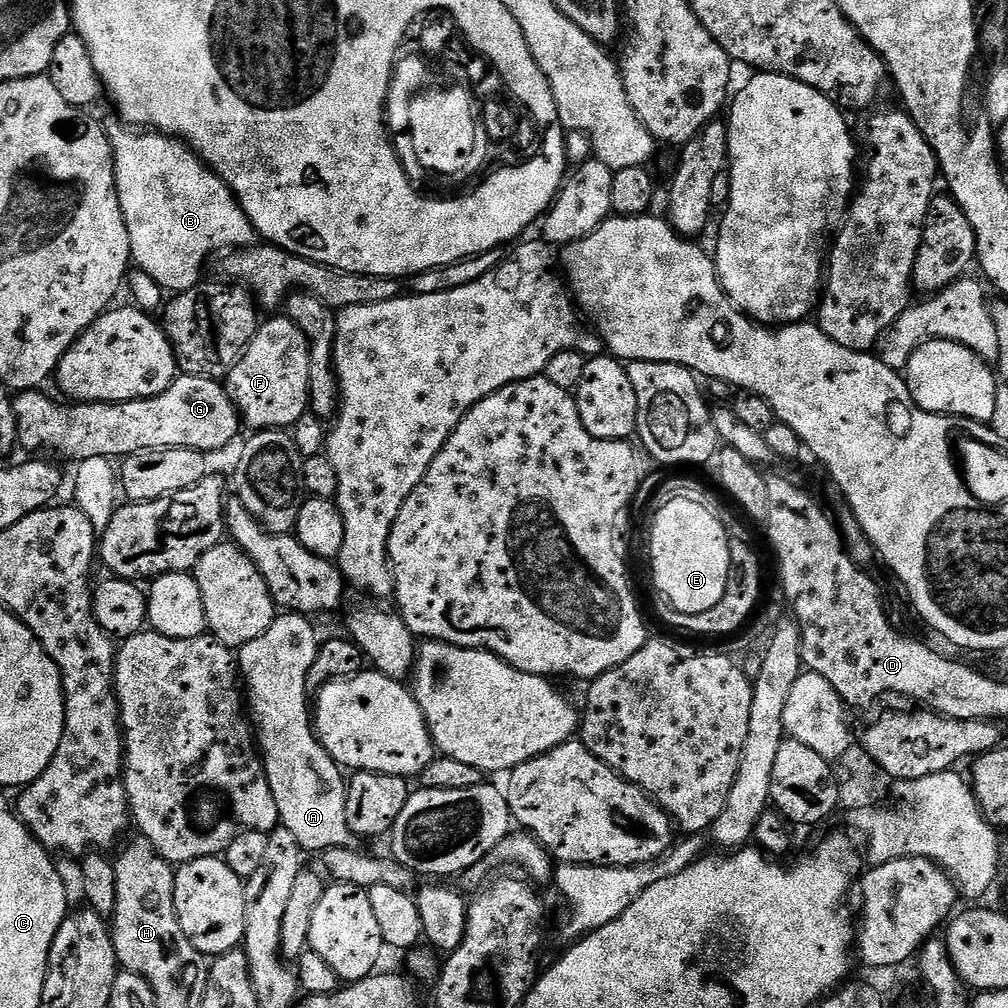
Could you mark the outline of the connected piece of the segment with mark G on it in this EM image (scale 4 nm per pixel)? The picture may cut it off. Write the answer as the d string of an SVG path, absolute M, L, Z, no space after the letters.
M183 374L177 375L174 383L168 387L165 392L157 396L151 396L145 400L131 400L125 404L89 404L87 402L64 402L68 404L55 404L48 396L43 396L43 391L33 390L31 392L21 392L12 401L12 409L16 415L16 435L18 437L19 447L25 448L28 454L48 454L44 452L53 452L56 456L61 456L64 460L72 460L72 462L79 462L88 458L123 458L130 454L138 454L145 452L148 448L185 448L186 450L194 450L195 452L202 452L211 454L216 452L219 448L224 448L242 429L242 421L240 413L236 411L236 407L232 404L231 398L228 396L227 387L221 381L211 380L210 378L202 378L201 376L185 376Z

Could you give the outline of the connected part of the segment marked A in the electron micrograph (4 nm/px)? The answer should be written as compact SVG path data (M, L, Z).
M284 612L277 615L270 630L248 643L238 652L238 670L244 685L248 714L264 762L264 773L270 784L275 805L278 806L281 827L290 831L300 848L307 853L322 854L331 848L343 848L353 839L352 831L344 821L342 799L342 770L336 760L320 744L312 723L312 710L308 691L310 667L320 649L320 637L303 613Z

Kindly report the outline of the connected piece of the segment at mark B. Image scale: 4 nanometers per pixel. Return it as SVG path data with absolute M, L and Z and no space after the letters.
M116 114L106 120L104 133L116 159L116 189L130 234L132 264L150 274L165 293L179 294L201 283L200 271L215 252L257 243L256 228L227 182L183 140L129 126Z

